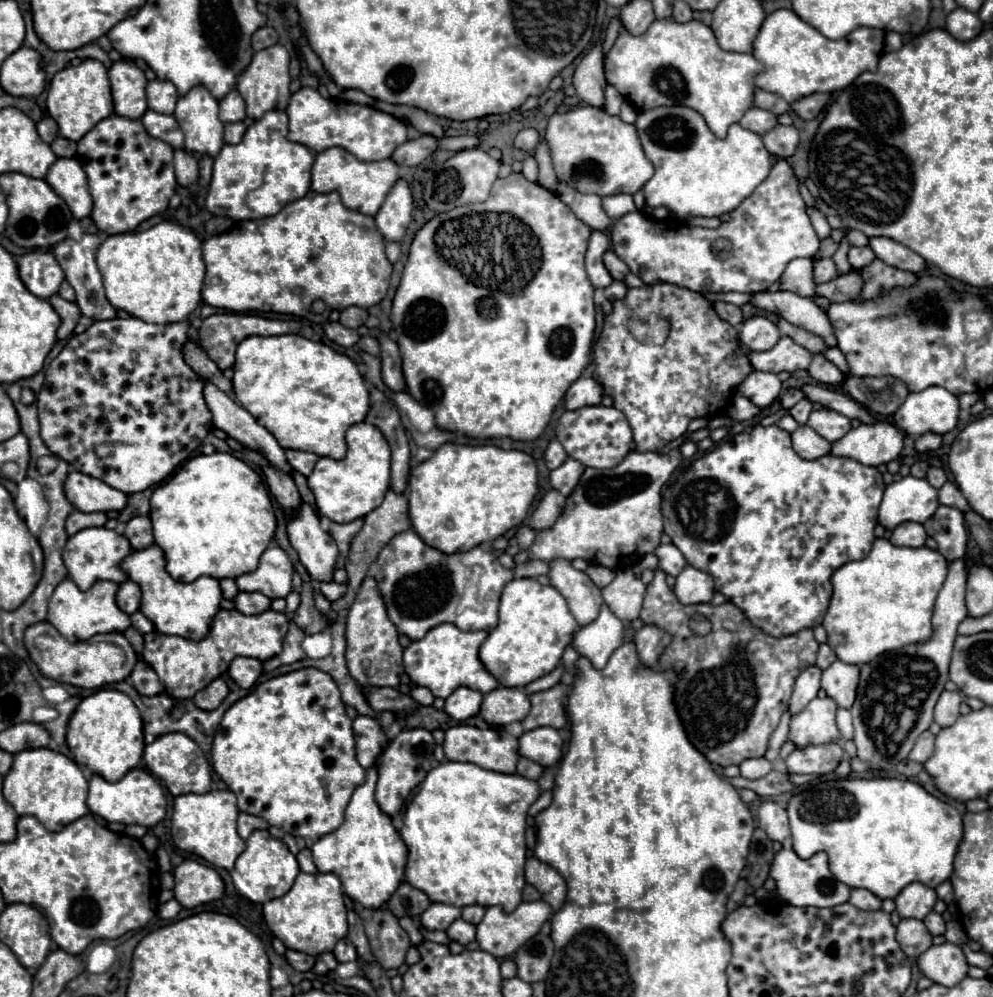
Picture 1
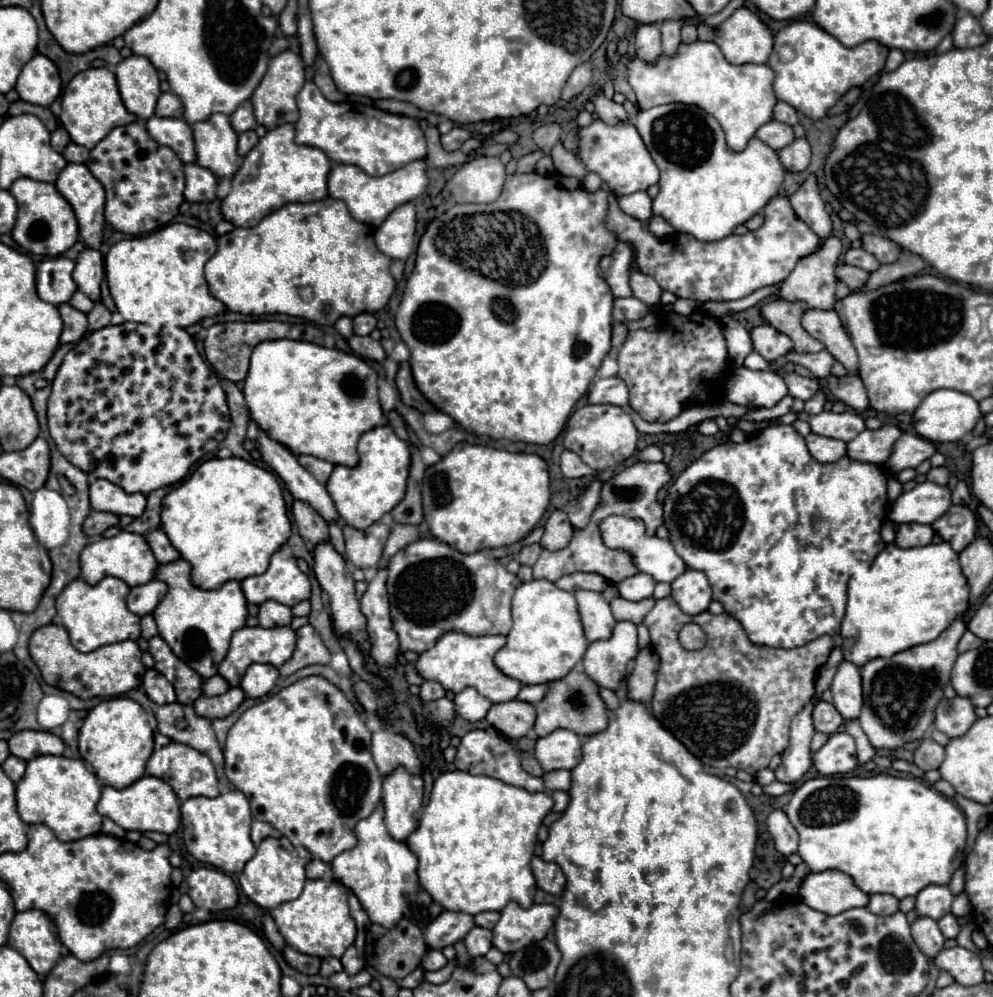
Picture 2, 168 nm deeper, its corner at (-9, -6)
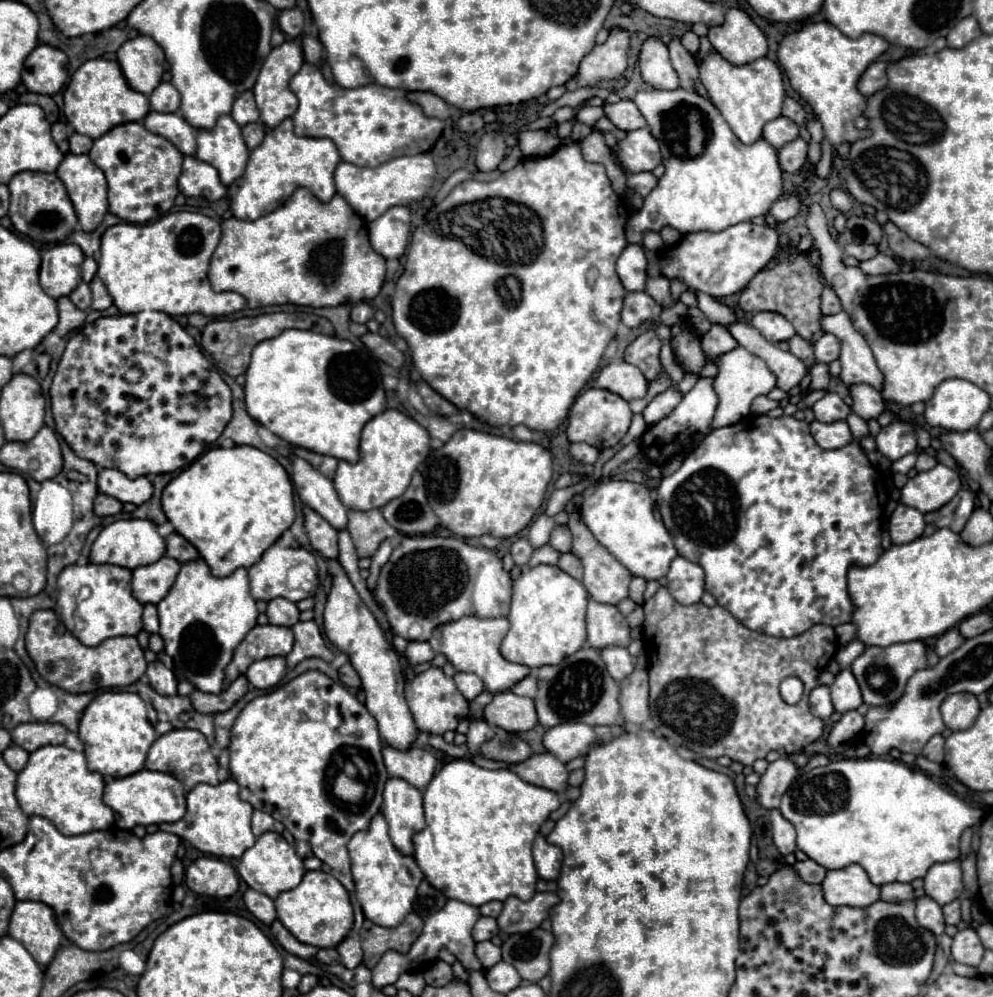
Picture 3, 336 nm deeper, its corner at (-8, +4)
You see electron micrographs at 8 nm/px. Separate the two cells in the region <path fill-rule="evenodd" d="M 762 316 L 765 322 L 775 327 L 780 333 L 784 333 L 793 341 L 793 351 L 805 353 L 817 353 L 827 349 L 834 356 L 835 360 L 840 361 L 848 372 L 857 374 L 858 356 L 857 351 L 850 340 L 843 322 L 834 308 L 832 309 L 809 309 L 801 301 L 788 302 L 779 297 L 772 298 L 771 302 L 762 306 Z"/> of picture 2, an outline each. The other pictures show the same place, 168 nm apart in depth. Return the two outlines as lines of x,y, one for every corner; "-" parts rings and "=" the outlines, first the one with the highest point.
774,297
771,302
762,306
761,311
765,322
793,341
793,351
817,353
825,348
822,342
811,337
802,328
801,314
806,308
801,301
788,302
=
806,308
801,314
802,328
811,337
822,342
824,348
834,356
835,360
840,361
848,372
857,374
857,351
843,324
834,308
827,310

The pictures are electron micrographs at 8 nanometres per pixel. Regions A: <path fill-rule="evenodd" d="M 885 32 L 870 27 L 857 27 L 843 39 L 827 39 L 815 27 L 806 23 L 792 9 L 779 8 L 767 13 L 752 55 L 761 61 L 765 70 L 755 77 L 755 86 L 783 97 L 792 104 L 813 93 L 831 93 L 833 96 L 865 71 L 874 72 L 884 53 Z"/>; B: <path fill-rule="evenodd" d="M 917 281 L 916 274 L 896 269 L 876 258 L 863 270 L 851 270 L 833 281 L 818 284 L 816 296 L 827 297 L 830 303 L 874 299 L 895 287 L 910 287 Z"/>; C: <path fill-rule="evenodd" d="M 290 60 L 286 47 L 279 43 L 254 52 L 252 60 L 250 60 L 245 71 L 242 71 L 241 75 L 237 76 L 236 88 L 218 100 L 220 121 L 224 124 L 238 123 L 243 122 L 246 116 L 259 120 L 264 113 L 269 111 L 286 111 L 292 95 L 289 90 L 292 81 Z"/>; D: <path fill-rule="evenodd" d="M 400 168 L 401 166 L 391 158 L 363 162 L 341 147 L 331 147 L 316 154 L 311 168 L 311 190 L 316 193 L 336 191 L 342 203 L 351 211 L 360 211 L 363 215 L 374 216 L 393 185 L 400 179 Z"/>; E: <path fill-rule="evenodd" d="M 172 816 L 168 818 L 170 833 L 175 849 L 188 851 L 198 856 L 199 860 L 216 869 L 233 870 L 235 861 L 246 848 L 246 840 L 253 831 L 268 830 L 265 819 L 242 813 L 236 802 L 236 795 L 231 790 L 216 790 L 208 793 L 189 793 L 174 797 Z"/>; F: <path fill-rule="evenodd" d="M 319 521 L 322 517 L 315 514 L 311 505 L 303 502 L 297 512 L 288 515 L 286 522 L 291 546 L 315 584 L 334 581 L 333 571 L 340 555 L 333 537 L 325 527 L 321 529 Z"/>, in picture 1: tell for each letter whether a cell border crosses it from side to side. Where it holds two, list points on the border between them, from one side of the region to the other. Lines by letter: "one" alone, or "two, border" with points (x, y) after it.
A: one
B: two, border (862, 270), (861, 275), (864, 282), (857, 298)
C: two, border (235, 88), (244, 101), (246, 115)
D: one
E: two, border (240, 812), (237, 815), (236, 829), (238, 834), (245, 840)
F: one

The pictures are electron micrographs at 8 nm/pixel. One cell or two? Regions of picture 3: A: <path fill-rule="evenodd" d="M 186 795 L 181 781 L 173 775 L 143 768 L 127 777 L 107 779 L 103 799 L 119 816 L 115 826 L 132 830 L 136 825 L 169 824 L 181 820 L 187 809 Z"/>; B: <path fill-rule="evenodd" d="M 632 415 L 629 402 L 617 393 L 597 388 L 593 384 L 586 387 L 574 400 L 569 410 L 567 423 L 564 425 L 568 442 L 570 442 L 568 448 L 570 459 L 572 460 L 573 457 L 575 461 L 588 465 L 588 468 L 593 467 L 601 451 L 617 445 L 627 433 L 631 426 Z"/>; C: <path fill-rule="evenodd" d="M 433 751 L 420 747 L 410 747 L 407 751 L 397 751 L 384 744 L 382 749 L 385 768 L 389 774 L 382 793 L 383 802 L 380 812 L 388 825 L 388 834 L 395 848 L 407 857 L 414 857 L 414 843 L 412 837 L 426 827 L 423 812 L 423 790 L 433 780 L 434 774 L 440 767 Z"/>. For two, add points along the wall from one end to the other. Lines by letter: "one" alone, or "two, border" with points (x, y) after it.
A: one
B: two, border (570, 444), (579, 441), (588, 442), (600, 451)
C: two, border (389, 778), (391, 776), (402, 778), (422, 791)

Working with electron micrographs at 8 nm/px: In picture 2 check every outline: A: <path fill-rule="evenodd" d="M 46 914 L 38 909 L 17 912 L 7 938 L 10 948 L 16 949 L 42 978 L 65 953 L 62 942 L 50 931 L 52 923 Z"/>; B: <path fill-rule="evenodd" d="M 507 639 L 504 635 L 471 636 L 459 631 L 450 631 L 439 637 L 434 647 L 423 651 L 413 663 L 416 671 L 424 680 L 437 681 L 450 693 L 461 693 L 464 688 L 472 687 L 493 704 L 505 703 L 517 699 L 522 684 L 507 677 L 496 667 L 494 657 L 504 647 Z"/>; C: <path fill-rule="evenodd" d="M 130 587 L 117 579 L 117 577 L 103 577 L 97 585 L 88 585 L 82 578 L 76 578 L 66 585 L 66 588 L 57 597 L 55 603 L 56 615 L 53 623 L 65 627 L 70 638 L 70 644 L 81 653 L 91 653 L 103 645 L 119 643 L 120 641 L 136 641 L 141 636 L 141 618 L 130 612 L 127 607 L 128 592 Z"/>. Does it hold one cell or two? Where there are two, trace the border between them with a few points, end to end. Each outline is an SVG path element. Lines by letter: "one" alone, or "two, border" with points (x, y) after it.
A: one
B: one
C: one

